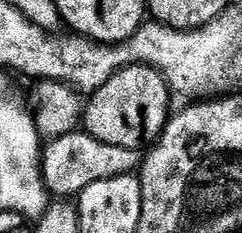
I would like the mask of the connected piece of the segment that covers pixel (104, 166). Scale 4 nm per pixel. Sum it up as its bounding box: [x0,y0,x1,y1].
[41,131,138,199]

